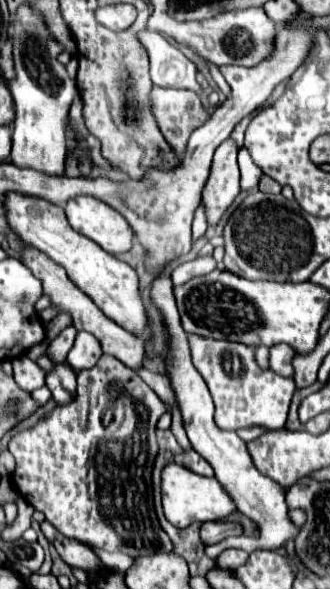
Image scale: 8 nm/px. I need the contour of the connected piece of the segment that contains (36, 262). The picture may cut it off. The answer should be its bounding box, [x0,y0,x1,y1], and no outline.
[21,244,145,370]

